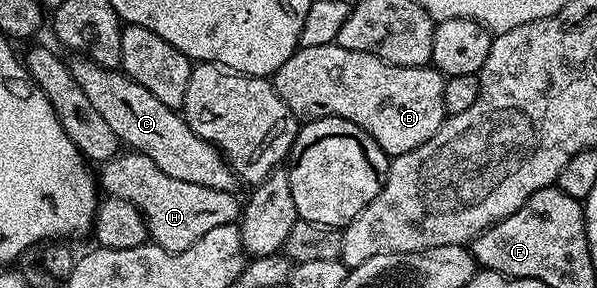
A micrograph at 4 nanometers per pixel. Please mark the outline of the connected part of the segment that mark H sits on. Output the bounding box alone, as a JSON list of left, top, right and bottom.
[100,153,239,254]

